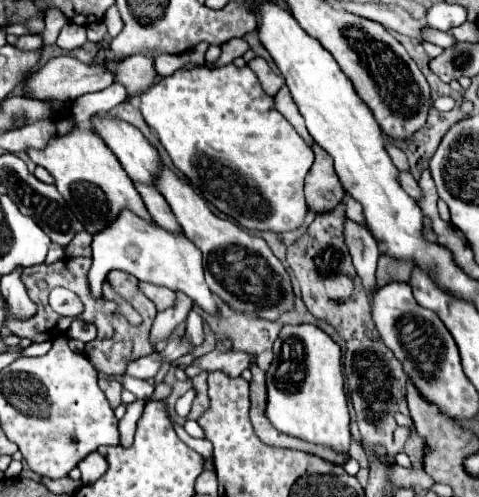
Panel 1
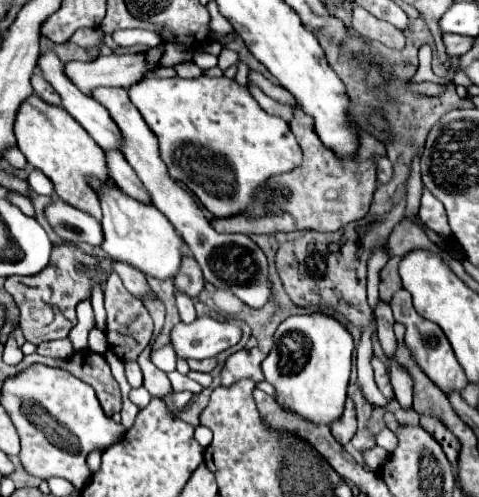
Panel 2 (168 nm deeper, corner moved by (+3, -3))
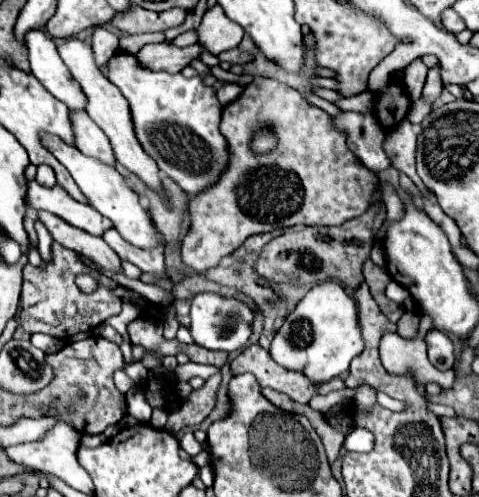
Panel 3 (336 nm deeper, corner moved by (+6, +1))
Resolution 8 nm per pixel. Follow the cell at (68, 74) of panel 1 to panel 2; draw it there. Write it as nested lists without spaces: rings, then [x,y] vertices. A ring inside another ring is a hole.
[[[127,53],[127,55],[109,55],[95,61],[71,61],[65,65],[67,77],[83,91],[91,93],[95,87],[131,87],[139,83],[145,73],[159,69],[161,65],[149,65],[145,53]]]

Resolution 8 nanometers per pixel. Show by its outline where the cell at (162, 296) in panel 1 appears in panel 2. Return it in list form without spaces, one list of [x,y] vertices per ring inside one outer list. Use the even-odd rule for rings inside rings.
[[[111,261],[111,271],[117,273],[123,281],[123,285],[127,287],[129,293],[133,293],[137,299],[145,299],[147,293],[151,291],[149,285],[147,285],[147,279],[141,271],[137,271],[135,267],[127,265],[127,263],[113,263]]]

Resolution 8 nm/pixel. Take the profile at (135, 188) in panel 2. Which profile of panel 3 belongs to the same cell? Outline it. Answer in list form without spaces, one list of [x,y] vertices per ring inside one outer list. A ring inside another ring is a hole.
[[[72,113],[70,117],[72,117],[72,123],[74,123],[76,147],[84,155],[94,157],[100,163],[114,167],[116,157],[114,157],[112,145],[108,143],[108,137],[104,135],[104,131],[100,131],[100,127],[96,127],[96,123],[92,123],[92,119],[88,119],[86,113]]]

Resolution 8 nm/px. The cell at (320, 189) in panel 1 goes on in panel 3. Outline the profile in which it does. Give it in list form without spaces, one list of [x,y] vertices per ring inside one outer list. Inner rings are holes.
[[[254,77],[254,81],[244,87],[242,95],[224,107],[220,131],[230,143],[232,163],[220,177],[220,183],[212,187],[212,191],[204,191],[204,195],[190,199],[192,225],[182,241],[182,261],[190,273],[200,275],[210,267],[216,267],[222,257],[238,249],[250,235],[300,223],[342,225],[344,221],[360,217],[364,211],[368,211],[368,203],[372,201],[372,195],[378,187],[376,173],[364,167],[360,159],[356,159],[356,155],[348,149],[346,133],[334,127],[334,119],[326,111],[310,105],[296,89],[268,77]],[[264,125],[272,125],[276,129],[278,149],[268,155],[254,155],[250,151],[250,137],[258,127]]]

